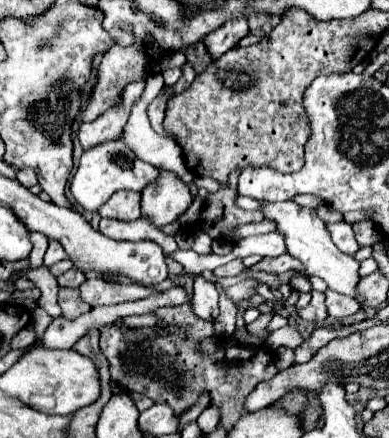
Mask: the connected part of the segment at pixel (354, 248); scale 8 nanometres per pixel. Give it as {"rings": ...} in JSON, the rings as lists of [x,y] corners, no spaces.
{"rings":[[[336,222],[336,224],[328,224],[328,230],[332,234],[332,242],[346,254],[356,254],[358,252],[358,242],[354,238],[352,226],[346,222]]]}

